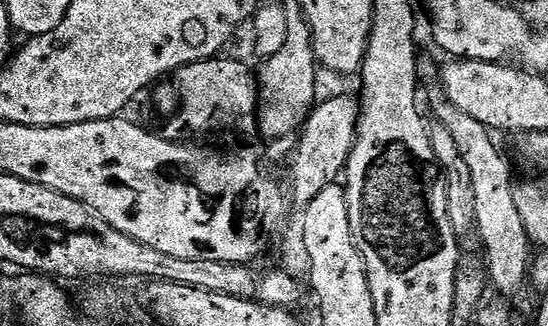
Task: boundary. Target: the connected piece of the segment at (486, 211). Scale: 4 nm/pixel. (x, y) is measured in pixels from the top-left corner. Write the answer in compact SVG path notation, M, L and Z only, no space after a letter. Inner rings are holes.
M425 58L418 61L418 79L420 83L430 86L427 92L427 102L437 118L436 123L442 125L455 139L463 160L471 173L471 184L475 191L475 218L477 220L476 237L481 237L485 245L483 266L487 271L488 281L492 289L497 289L505 300L513 300L513 297L527 286L530 277L531 245L527 229L523 224L523 217L515 208L512 196L514 179L511 180L511 168L507 161L503 160L498 148L495 146L489 128L475 120L469 113L464 113L461 108L456 108L451 103L445 92L444 86L439 83L440 67Z

